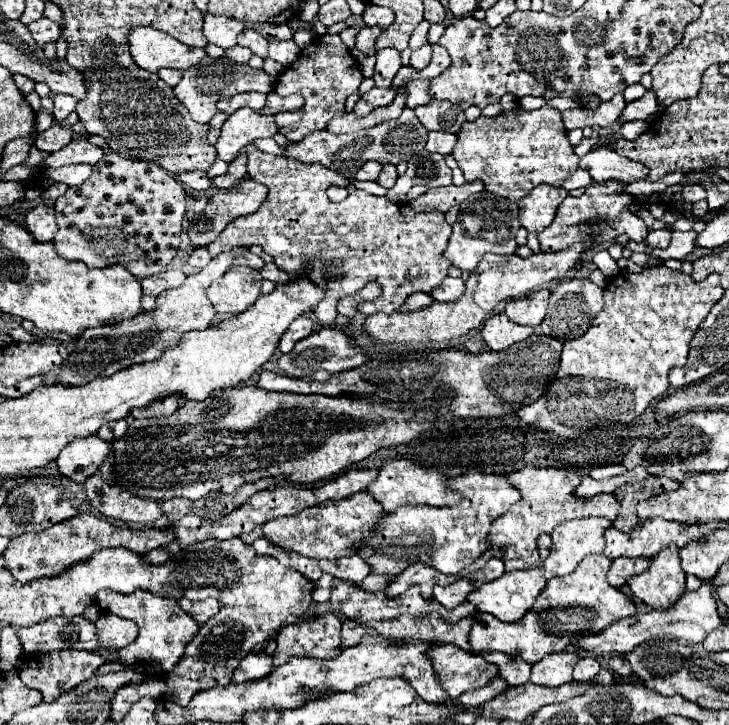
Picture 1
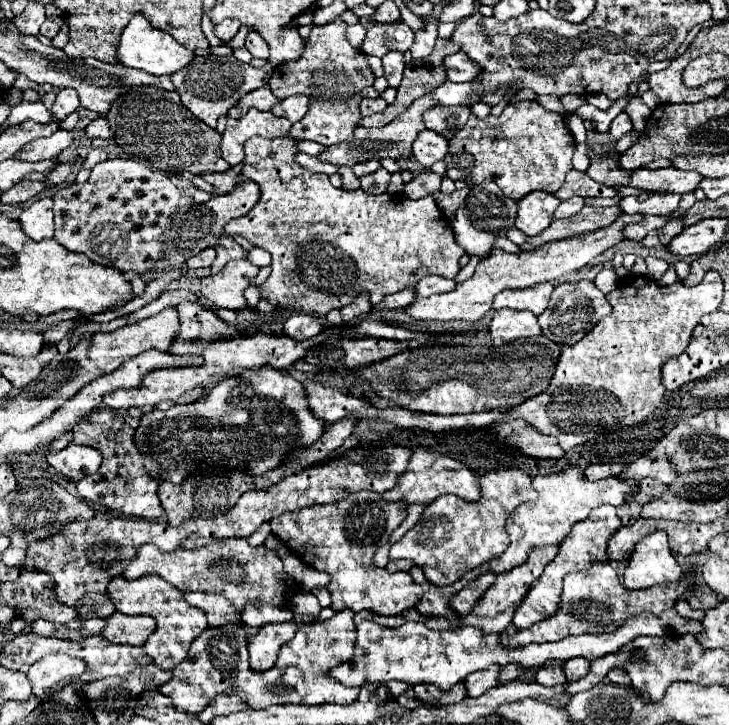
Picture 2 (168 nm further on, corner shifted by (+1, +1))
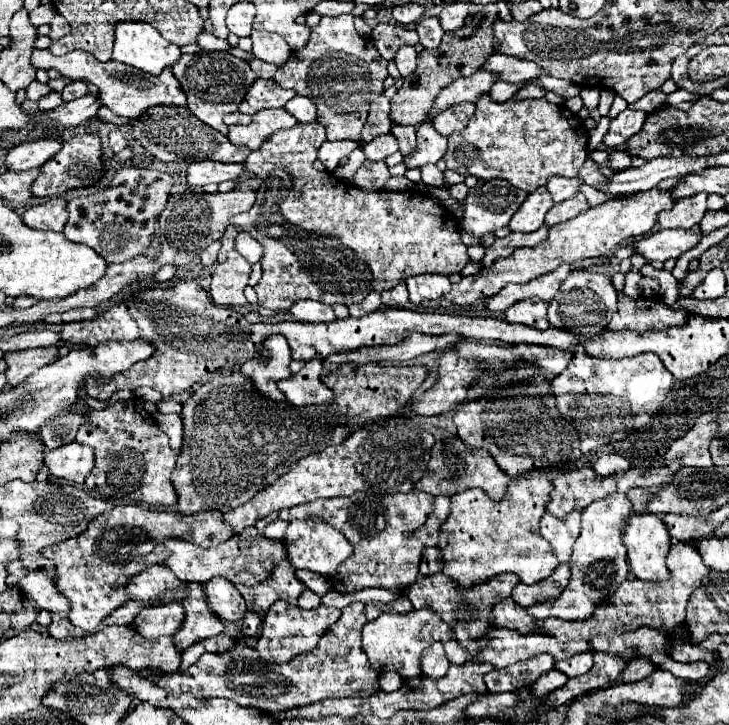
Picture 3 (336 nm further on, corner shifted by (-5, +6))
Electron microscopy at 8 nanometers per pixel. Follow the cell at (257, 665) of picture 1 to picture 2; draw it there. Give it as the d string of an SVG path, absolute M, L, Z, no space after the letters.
M269 623L259 629L259 633L249 641L249 657L253 671L267 671L275 665L279 649L289 643L303 623Z

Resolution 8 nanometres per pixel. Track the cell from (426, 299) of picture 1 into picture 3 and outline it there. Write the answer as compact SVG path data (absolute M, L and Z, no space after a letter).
M405 282L397 284L393 290L383 292L383 294L381 294L381 300L383 300L383 304L389 306L389 308L403 308L403 306L407 306L407 302L409 302L409 292L407 292Z

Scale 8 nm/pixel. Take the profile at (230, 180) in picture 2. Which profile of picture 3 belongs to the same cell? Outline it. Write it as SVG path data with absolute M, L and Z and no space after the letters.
M213 160L191 162L187 168L187 182L191 186L221 184L225 180L237 180L243 172L243 164L221 164Z

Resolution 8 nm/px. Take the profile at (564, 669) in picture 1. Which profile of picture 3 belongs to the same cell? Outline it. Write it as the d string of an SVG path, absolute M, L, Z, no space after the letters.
M553 668L553 670L545 672L545 674L531 686L531 692L533 692L535 696L543 698L543 696L547 696L549 692L565 686L565 682L567 682L567 676L561 674L557 668Z

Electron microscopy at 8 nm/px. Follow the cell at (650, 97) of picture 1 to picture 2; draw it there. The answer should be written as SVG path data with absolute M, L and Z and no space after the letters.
M619 113L615 119L613 119L613 123L611 123L611 127L609 127L609 139L611 139L611 143L617 143L623 135L627 135L631 131L631 119L627 117L627 113Z

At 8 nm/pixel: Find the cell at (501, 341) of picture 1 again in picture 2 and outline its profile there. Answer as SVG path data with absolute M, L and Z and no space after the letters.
M499 309L491 319L491 337L493 341L517 341L541 335L541 327L537 317L531 311L513 311L513 309Z

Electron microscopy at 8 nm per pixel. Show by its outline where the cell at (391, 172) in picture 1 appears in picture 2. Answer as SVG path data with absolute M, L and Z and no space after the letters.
M383 167L371 175L365 175L361 177L361 189L367 191L369 195L379 195L379 193L385 193L387 191L387 185L389 185L389 179L391 179L391 173L387 173Z

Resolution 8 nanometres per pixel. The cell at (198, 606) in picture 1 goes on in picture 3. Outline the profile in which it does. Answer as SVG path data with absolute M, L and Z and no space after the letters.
M215 576L205 584L205 596L207 596L207 604L211 612L217 614L217 618L221 618L223 622L243 620L247 612L245 600L233 582L221 576Z

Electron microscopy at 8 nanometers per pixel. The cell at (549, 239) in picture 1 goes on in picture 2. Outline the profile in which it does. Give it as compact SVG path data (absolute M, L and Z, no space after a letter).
M571 197L571 199L567 199L567 201L563 201L557 209L555 209L555 217L573 217L573 215L577 215L581 209L583 209L583 205L585 205L585 201L583 201L583 197Z

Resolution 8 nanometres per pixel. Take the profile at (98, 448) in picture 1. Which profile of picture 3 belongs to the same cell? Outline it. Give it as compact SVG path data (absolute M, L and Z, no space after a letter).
M71 442L59 446L57 450L47 450L43 462L53 476L83 484L95 466L95 454L91 446Z

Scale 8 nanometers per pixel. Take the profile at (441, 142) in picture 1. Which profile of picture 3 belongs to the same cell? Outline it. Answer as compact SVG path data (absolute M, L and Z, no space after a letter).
M421 124L417 128L417 148L411 158L405 160L407 168L417 168L423 164L435 164L445 156L447 138L439 134L431 124Z

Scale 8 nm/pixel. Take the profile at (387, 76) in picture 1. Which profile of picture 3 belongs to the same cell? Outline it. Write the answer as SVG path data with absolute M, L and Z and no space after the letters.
M403 46L401 50L397 50L395 62L403 78L407 78L415 70L415 64L417 64L415 60L417 60L417 52L413 50L413 46Z

